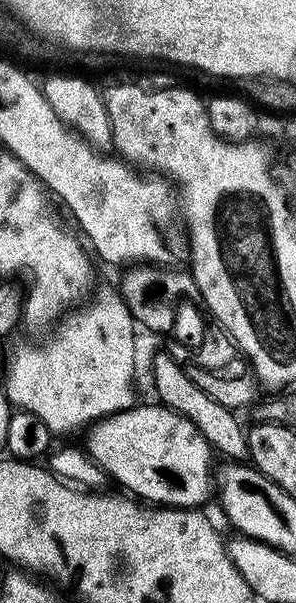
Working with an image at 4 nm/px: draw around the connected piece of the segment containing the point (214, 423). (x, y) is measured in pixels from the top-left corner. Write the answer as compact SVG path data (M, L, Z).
M159 352L155 358L155 366L152 368L155 376L155 393L158 401L171 410L185 415L205 436L205 440L211 445L212 451L224 454L227 460L243 460L248 457L244 424L235 419L236 411L229 407L223 407L193 384L189 377L185 376L182 365L176 363L167 352Z

